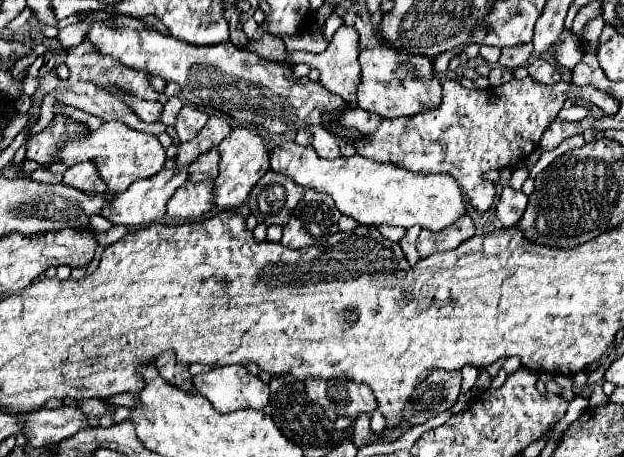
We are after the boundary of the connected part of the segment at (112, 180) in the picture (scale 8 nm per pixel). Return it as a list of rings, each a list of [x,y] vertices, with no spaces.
[[[107,121],[99,129],[89,131],[87,137],[83,137],[83,139],[77,137],[77,139],[71,139],[69,143],[65,143],[63,149],[59,149],[59,155],[55,161],[65,163],[67,167],[81,163],[81,161],[97,163],[97,171],[107,183],[107,193],[119,195],[119,193],[127,191],[127,187],[133,181],[159,173],[165,163],[165,149],[155,135],[135,131],[119,121]]]

